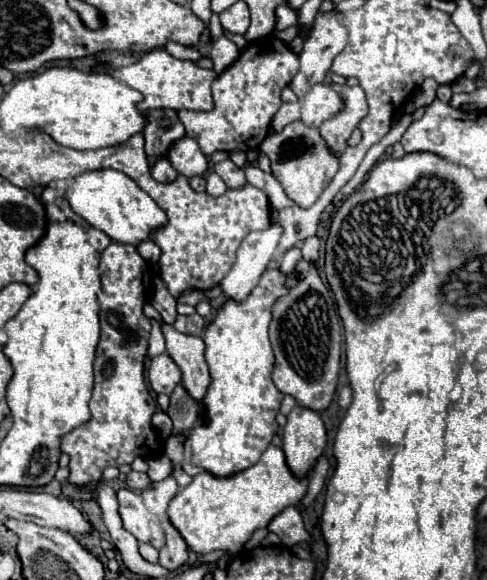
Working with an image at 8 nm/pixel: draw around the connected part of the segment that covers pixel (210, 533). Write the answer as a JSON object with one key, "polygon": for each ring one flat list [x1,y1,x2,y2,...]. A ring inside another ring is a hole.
{"polygon":[[270,444,258,464,242,472,232,476,214,476,208,472,196,474,194,480,170,500,168,520,176,526,192,552,208,554,224,550,228,556,236,556,254,530,266,528,268,522,286,506,300,504,306,494,306,486,308,478,294,478,286,466,284,452]]}

